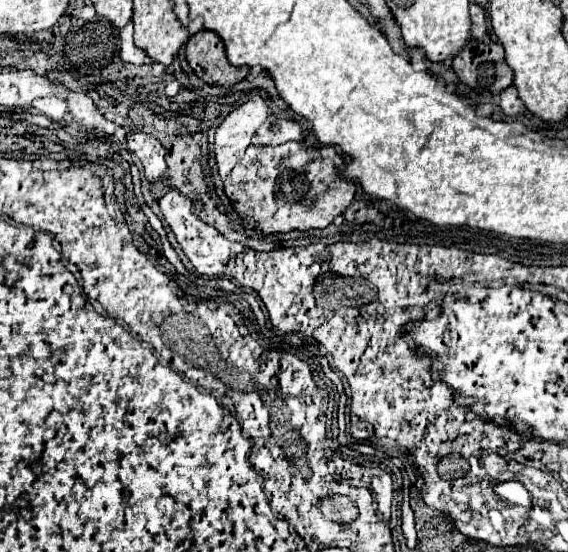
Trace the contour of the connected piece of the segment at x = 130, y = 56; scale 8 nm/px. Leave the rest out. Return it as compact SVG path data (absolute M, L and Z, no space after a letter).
M131 22L125 28L121 28L119 36L121 36L121 52L119 52L121 58L129 64L137 64L137 66L145 64L147 54L141 48L135 46L135 42L133 42L133 24Z

